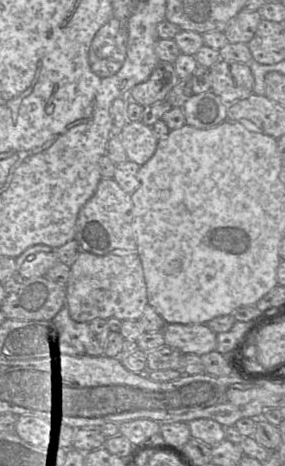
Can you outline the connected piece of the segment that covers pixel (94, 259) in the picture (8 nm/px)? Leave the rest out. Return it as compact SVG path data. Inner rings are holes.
M79 251L70 264L66 283L66 304L71 319L90 322L96 318L112 317L139 320L148 305L147 288L141 260L136 252L110 253L104 256Z

